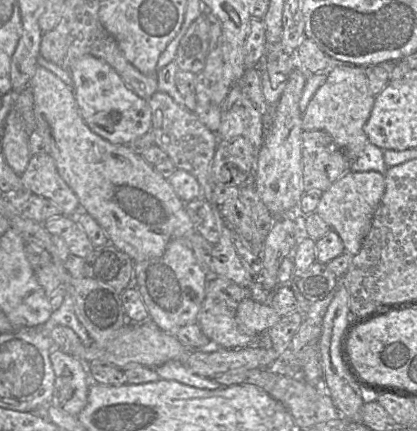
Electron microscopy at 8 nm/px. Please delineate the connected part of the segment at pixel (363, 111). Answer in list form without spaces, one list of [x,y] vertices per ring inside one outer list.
[[[340,65],[332,69],[302,113],[302,129],[327,132],[350,162],[362,154],[368,143],[364,125],[370,116],[375,97],[369,91],[366,70],[351,65]]]

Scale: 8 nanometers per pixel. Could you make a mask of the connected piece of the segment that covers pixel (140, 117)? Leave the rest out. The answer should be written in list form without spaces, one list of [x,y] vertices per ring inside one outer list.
[[[86,55],[74,61],[70,77],[80,114],[88,127],[113,144],[128,144],[150,131],[152,113],[146,99],[131,91],[103,60]]]

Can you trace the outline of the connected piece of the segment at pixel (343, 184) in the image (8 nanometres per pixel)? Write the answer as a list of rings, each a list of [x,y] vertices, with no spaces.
[[[349,171],[322,193],[314,213],[318,214],[330,226],[331,230],[340,236],[345,253],[355,255],[359,252],[369,231],[373,215],[384,192],[384,174],[377,171]]]

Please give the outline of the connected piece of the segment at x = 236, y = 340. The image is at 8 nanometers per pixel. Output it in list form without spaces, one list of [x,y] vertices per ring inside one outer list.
[[[217,277],[208,281],[205,299],[197,317],[197,324],[204,335],[219,348],[235,349],[257,346],[258,335],[243,333],[236,322],[236,311],[239,303],[249,297],[248,288],[240,287],[226,278]]]

